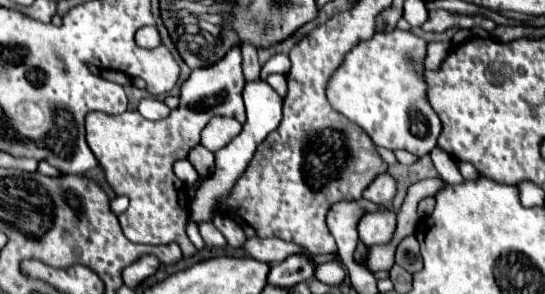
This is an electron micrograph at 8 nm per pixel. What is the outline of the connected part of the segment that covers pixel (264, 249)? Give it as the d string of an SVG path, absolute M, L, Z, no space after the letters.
M258 236L248 238L244 250L248 250L250 256L266 264L278 264L280 260L286 260L288 256L294 254L308 254L308 250L298 246L296 242L288 242L280 238L258 238Z

